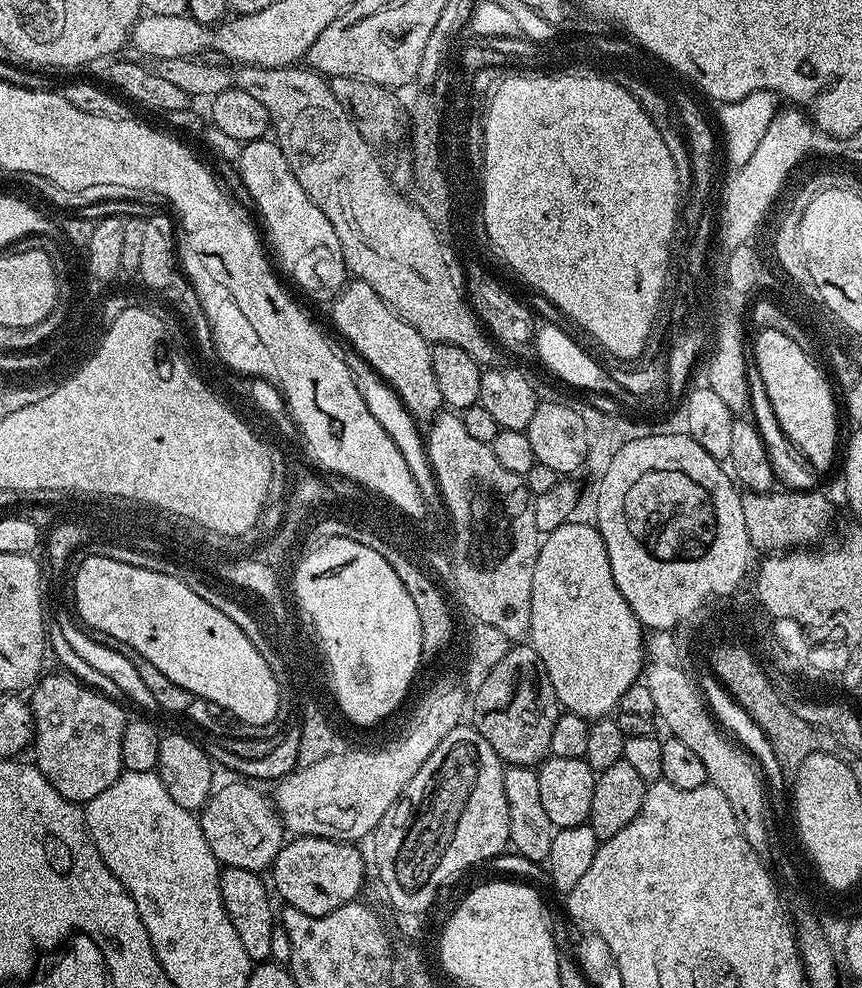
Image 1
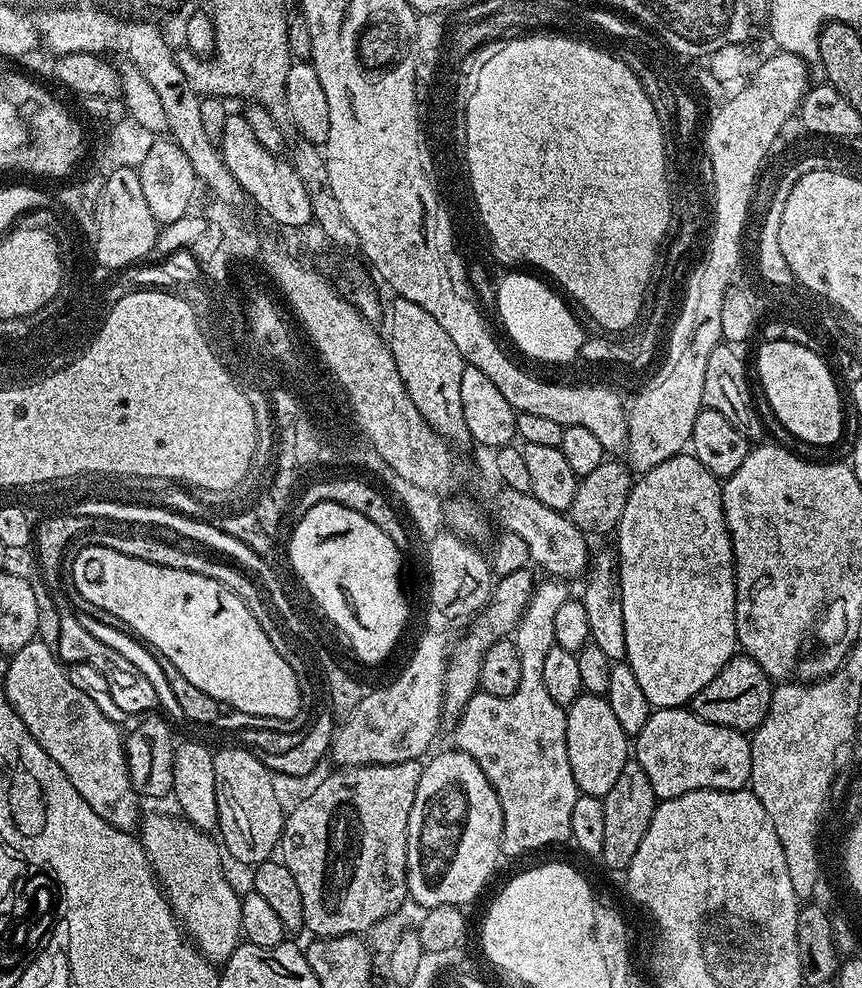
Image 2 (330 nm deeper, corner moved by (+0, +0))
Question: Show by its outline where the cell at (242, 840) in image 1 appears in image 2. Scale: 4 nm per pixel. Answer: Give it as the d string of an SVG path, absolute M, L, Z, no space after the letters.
M428 632L416 644L408 665L400 672L397 680L389 682L385 688L376 688L373 692L365 691L348 718L335 729L330 749L330 760L336 766L357 768L367 764L397 764L407 760L420 760L423 752L432 744L436 731L440 728L444 710L444 675L448 669L450 640L440 632Z

